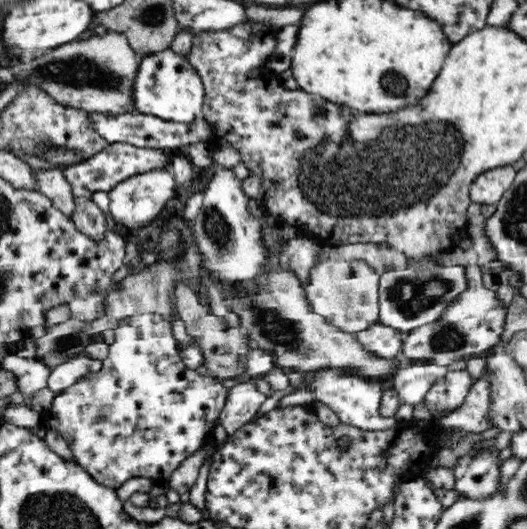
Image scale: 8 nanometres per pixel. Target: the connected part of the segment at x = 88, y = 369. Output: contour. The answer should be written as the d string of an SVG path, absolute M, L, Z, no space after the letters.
M82 351L50 371L48 387L58 393L73 385L81 376L99 371L102 366L102 361L91 359Z

